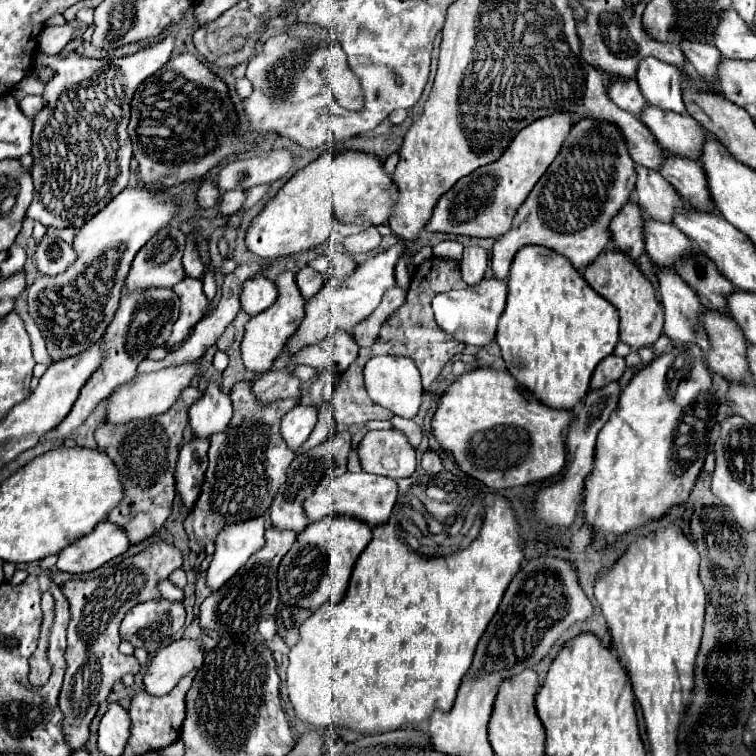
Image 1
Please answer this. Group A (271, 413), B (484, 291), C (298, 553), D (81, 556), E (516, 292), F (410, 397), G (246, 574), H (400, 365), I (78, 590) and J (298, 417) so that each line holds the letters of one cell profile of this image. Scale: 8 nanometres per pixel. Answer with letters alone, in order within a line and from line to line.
A
B
C
D
E
F H
G
I
J

